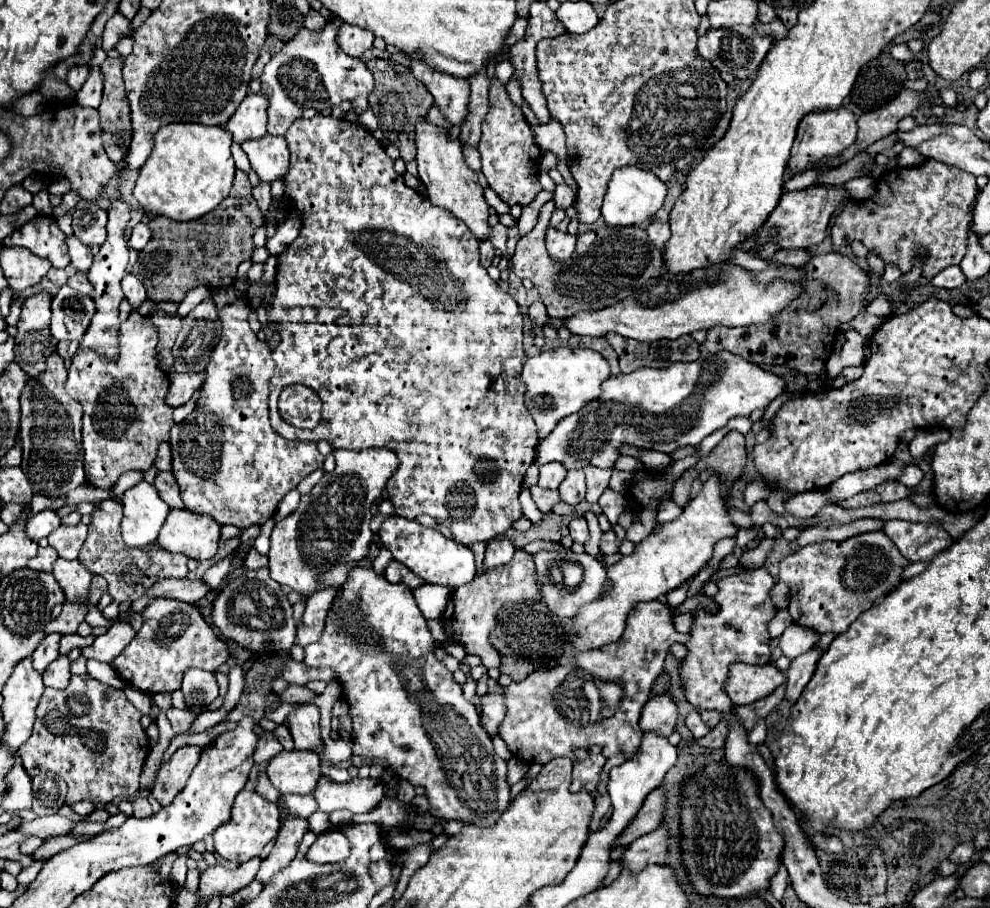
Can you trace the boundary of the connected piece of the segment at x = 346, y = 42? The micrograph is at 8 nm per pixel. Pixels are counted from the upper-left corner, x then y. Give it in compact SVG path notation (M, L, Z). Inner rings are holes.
M343 23L337 31L337 43L347 55L361 57L367 49L373 47L373 35L369 35L369 31L361 31L361 27Z

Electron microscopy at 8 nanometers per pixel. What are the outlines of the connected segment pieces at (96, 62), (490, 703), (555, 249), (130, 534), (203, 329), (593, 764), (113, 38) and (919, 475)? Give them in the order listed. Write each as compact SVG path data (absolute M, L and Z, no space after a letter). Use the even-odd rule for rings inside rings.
M97 47L91 61L89 61L89 77L83 83L83 87L77 91L77 103L81 107L99 107L101 103L101 91L103 91L103 73L101 73L101 63L107 59L107 53Z
M491 679L487 695L481 699L481 725L491 737L497 735L497 725L503 721L503 715L505 715L505 705L503 705L501 687L497 681Z
M553 227L547 229L547 251L549 251L549 257L553 261L567 261L573 257L575 253L575 243L577 239L573 235L565 235Z
M141 481L123 493L121 503L123 541L129 547L147 547L149 543L155 543L159 529L169 513L169 505L159 499L155 487Z
M211 301L199 303L187 317L173 345L177 373L201 373L209 363L209 355L221 339L221 319Z
M599 747L593 749L583 749L577 751L577 761L573 763L573 783L571 783L571 791L581 791L587 789L593 797L597 795L597 781L599 781L599 773L601 767L605 765L605 757L601 755Z
M115 13L115 15L107 21L107 25L105 25L101 47L103 47L105 51L115 49L117 41L119 41L119 39L123 39L125 35L129 35L129 31L131 31L131 27L129 27L129 25L131 25L131 21L129 21L125 15Z
M909 465L905 471L903 471L903 475L897 479L897 481L901 481L901 483L905 483L909 489L913 489L915 485L919 485L921 483L921 479L923 479L923 471L917 467L917 465Z

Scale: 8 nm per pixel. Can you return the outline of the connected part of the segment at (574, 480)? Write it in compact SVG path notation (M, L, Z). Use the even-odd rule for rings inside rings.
M569 471L565 481L559 485L559 493L561 493L561 499L565 503L571 503L571 505L577 505L585 499L585 475L583 471Z

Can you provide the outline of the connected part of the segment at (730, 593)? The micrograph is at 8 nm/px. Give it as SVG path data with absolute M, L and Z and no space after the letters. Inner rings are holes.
M761 569L741 571L717 581L719 593L713 597L719 605L717 613L693 611L695 625L691 629L691 639L687 643L689 655L683 659L681 675L683 689L689 703L699 709L719 709L725 713L723 719L731 719L733 703L725 691L729 677L729 667L733 663L771 663L769 661L769 633L767 623L775 615L775 607L769 599L769 591L775 585L773 577Z

